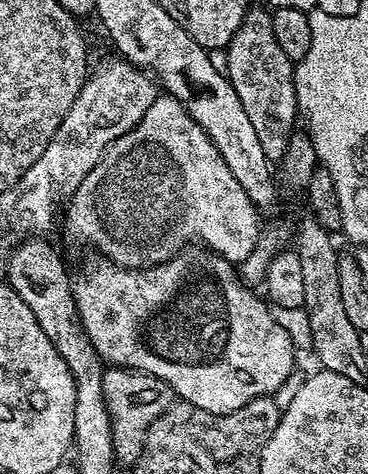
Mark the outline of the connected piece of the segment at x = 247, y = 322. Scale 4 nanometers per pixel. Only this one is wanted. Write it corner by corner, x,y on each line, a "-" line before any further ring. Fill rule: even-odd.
199,247
196,253
183,251
172,257
170,261
164,261
162,265
153,265
142,269
125,269
121,265
115,265
102,255
95,255
92,258
92,261
84,263
83,274
74,278
75,306
79,312
79,322
83,325
85,335
89,335
97,355
108,366
120,369
140,369
143,373
157,375
161,379
165,379
165,383
169,383
169,387
173,387
178,400
188,401
193,407
201,407
201,411
209,411
213,415
225,415
237,411
255,397
272,396
293,374
291,367
295,363
297,350
290,341
288,332
277,325
268,302
260,294
259,298
254,293
256,290
244,282
240,276
240,270
232,262
220,257
219,254

